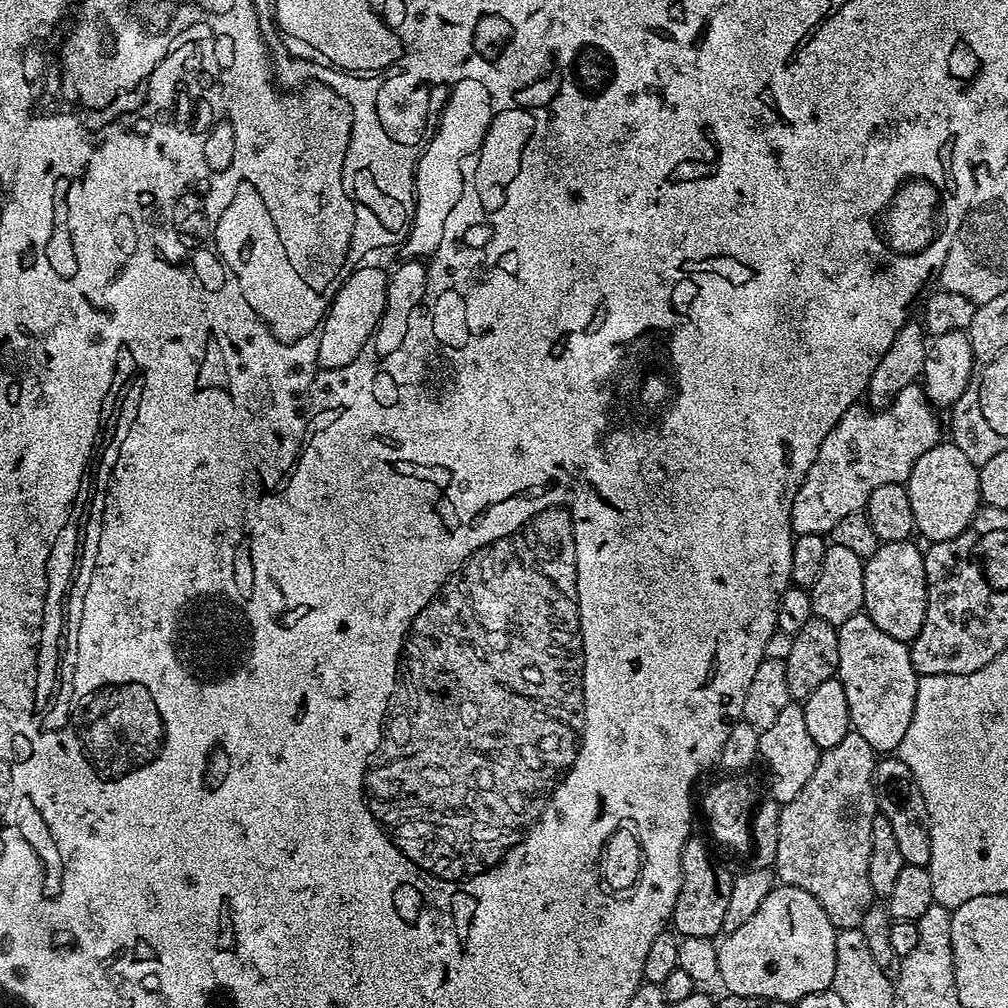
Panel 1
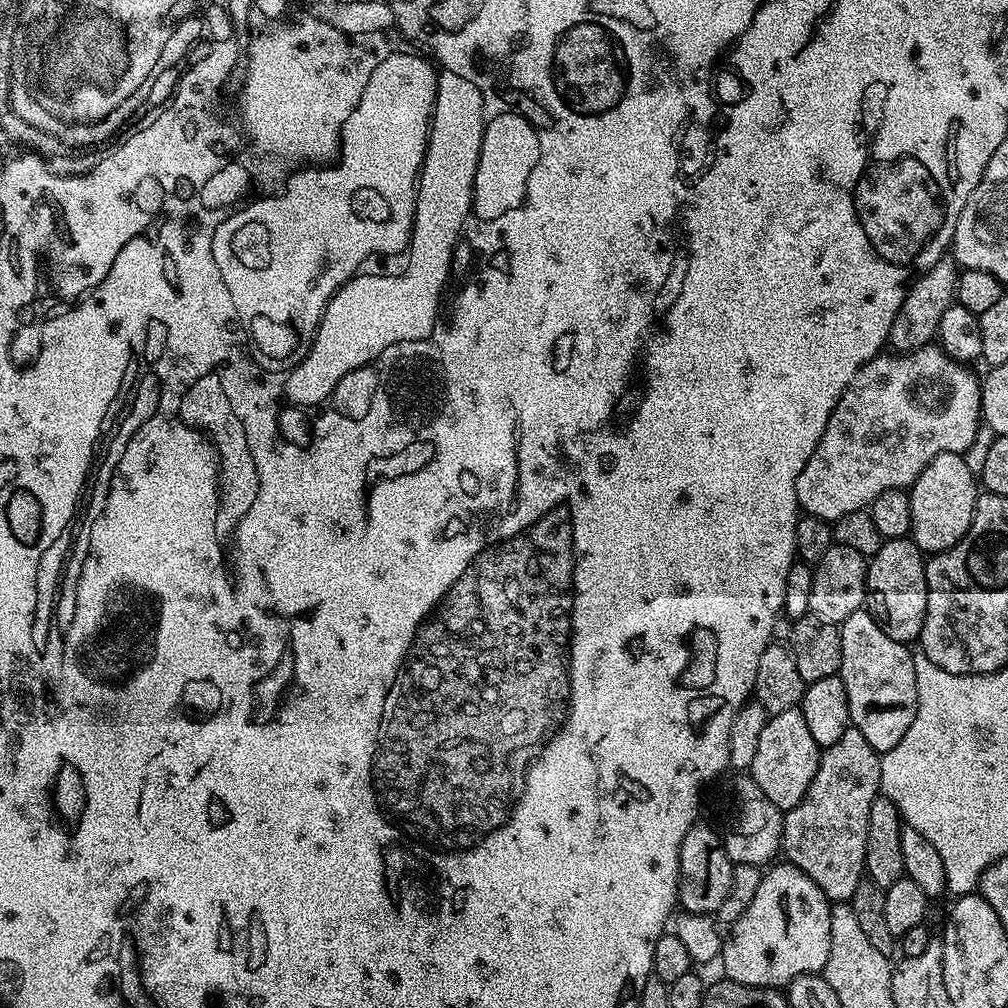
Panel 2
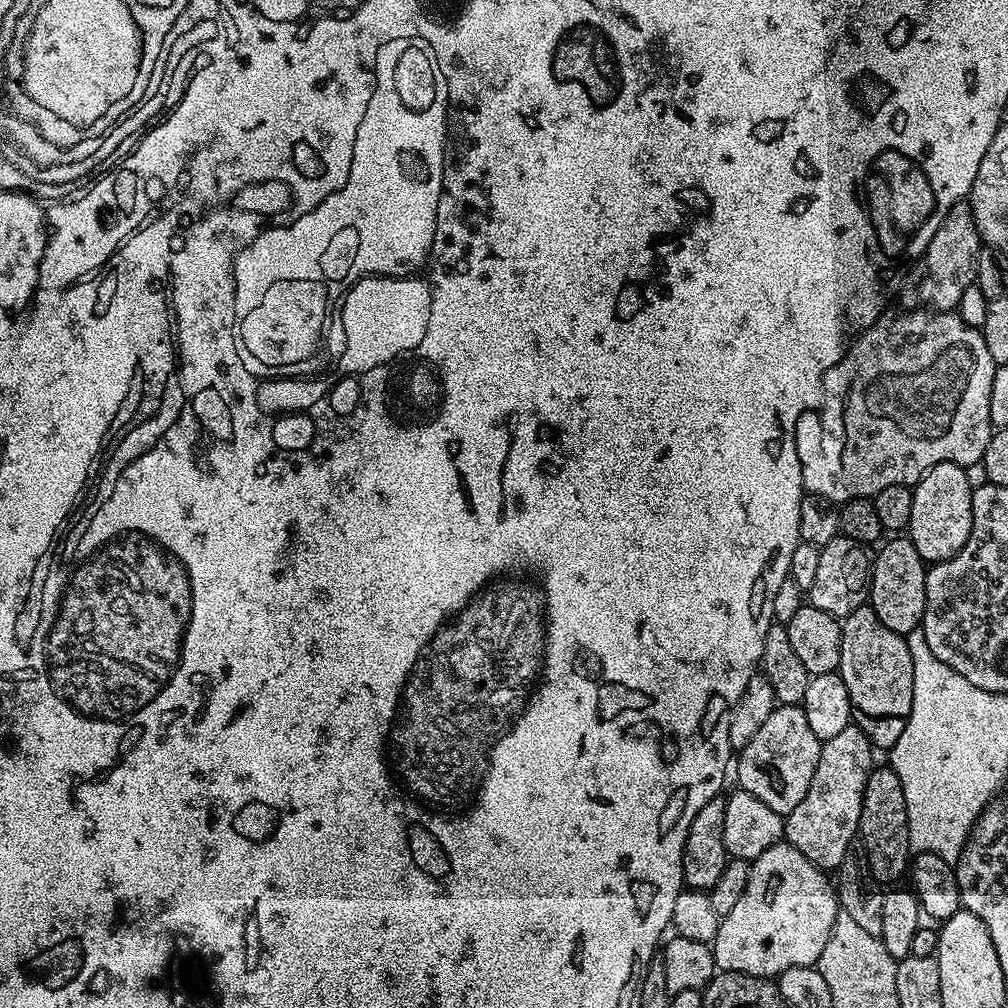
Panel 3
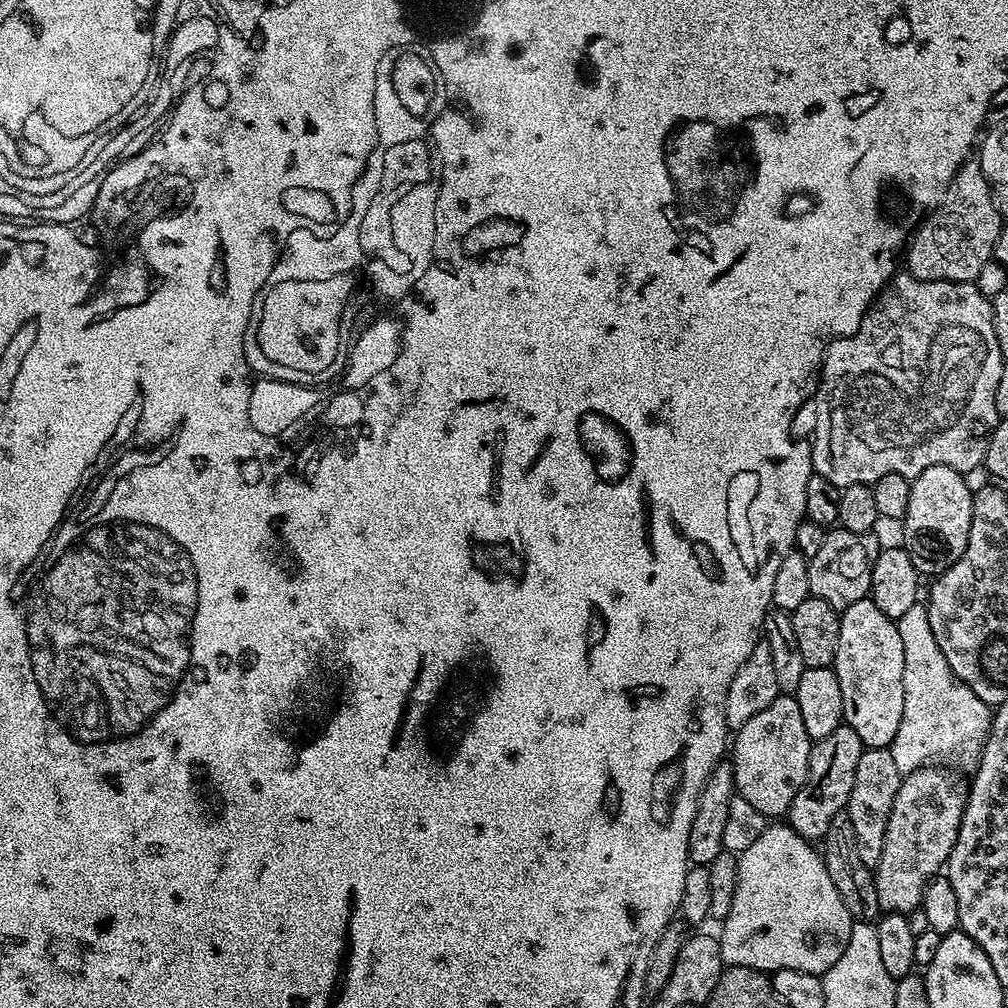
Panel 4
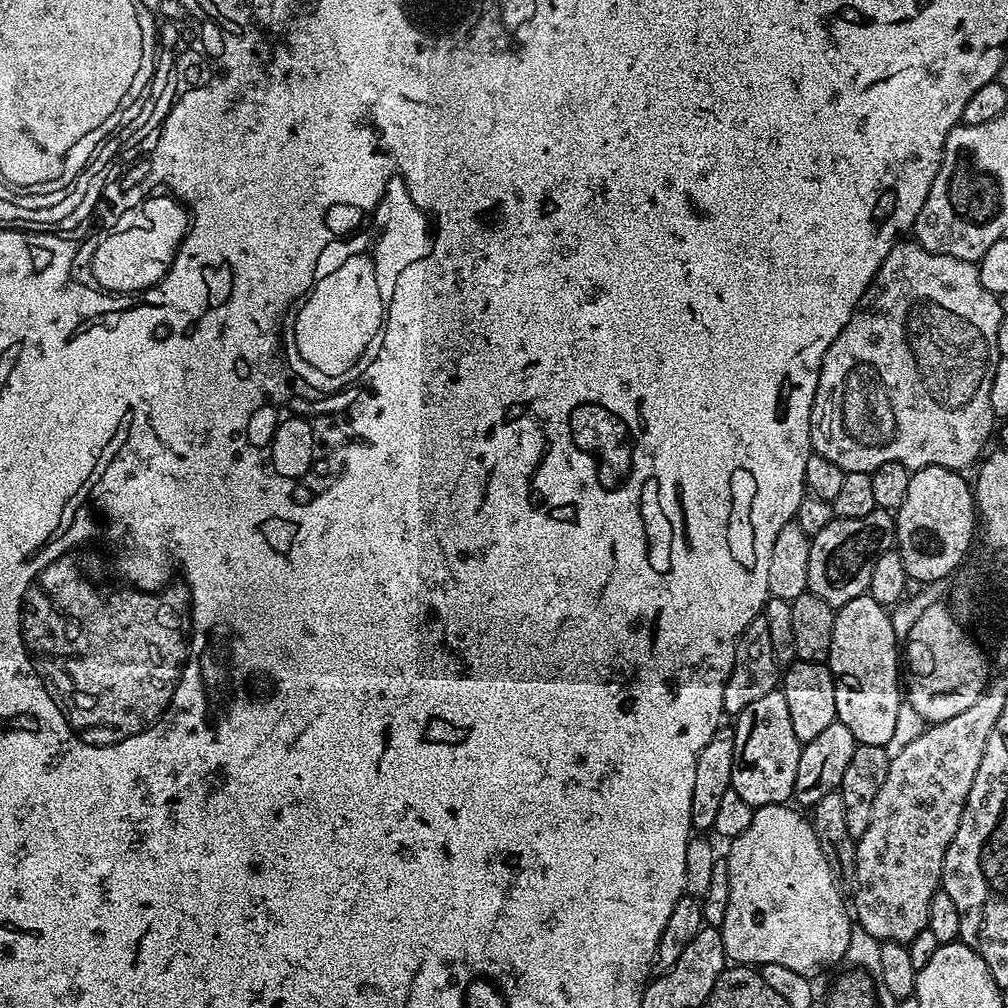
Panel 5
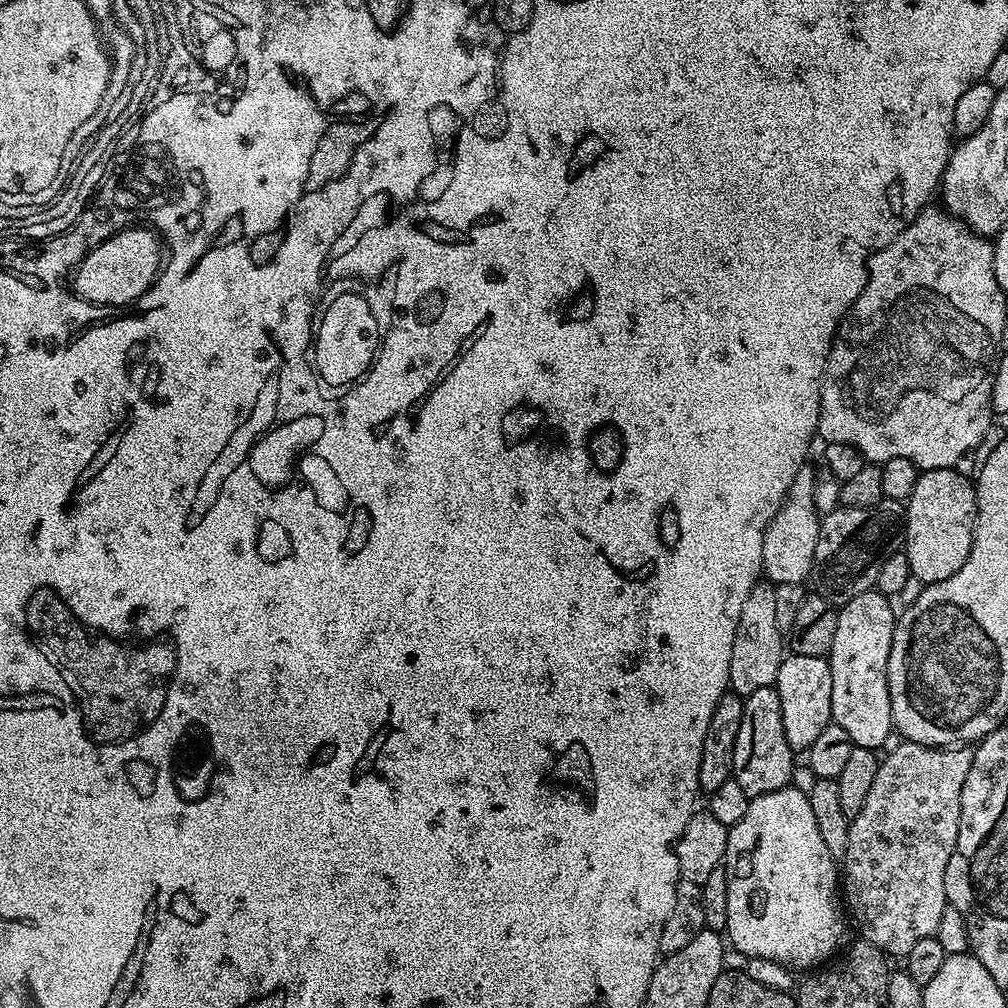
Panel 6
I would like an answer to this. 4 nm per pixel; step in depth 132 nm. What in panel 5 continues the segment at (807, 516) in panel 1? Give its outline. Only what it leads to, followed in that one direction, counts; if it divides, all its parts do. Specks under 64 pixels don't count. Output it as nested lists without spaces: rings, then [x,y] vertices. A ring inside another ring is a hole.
[[[897,242],[886,254],[882,266],[876,271],[872,285],[862,294],[856,312],[846,322],[842,334],[834,338],[830,350],[826,350],[820,367],[818,390],[814,394],[814,406],[810,414],[810,438],[812,451],[822,454],[829,462],[834,462],[843,472],[872,472],[885,462],[898,462],[909,470],[926,466],[942,466],[959,470],[967,464],[981,459],[985,451],[984,443],[988,435],[993,435],[994,417],[990,410],[990,386],[994,379],[994,369],[998,367],[1001,355],[998,350],[998,322],[1000,321],[1000,301],[986,286],[982,286],[980,269],[971,260],[950,258],[946,254],[927,252],[915,242]]]

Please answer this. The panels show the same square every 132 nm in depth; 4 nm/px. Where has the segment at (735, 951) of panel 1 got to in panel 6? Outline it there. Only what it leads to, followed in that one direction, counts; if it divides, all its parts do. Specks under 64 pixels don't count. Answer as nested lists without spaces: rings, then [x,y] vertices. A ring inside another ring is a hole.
[[[789,786],[782,790],[774,790],[770,794],[751,797],[748,802],[746,814],[742,814],[742,819],[737,824],[729,827],[728,841],[726,842],[724,862],[722,865],[728,879],[728,926],[726,936],[730,944],[730,939],[732,939],[733,946],[744,955],[744,958],[754,956],[758,958],[770,958],[774,962],[785,964],[785,966],[793,970],[799,970],[799,968],[812,970],[817,966],[823,965],[833,955],[831,952],[839,946],[840,939],[844,936],[844,924],[840,921],[840,908],[842,912],[841,901],[840,904],[836,901],[836,892],[838,896],[837,861],[832,859],[830,850],[826,850],[826,842],[822,842],[822,834],[818,834],[818,822],[814,822],[814,810],[810,810],[807,791],[803,787],[801,789],[796,787]]]

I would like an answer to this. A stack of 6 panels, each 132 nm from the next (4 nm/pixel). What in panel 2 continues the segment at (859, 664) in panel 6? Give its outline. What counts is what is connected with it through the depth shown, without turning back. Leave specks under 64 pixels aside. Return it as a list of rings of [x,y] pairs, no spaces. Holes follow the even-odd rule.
[[[866,610],[850,614],[838,627],[842,638],[842,666],[838,675],[846,686],[851,727],[862,730],[866,742],[870,742],[876,752],[894,750],[906,730],[910,730],[918,706],[913,649],[894,642]]]

